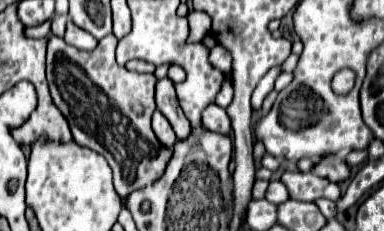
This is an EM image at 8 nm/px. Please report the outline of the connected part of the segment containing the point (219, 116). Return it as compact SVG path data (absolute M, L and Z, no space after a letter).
M210 104L202 112L202 120L204 120L204 126L212 132L218 132L218 134L224 134L224 136L228 136L232 132L232 122L230 122L226 110L216 106L216 104Z

